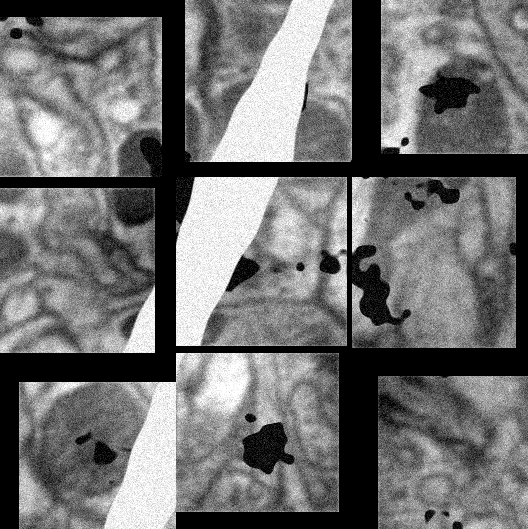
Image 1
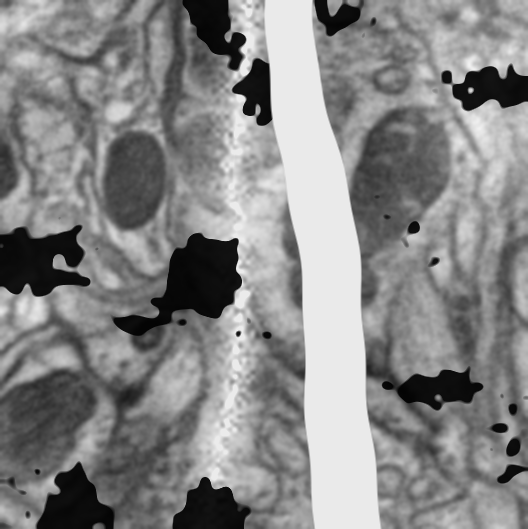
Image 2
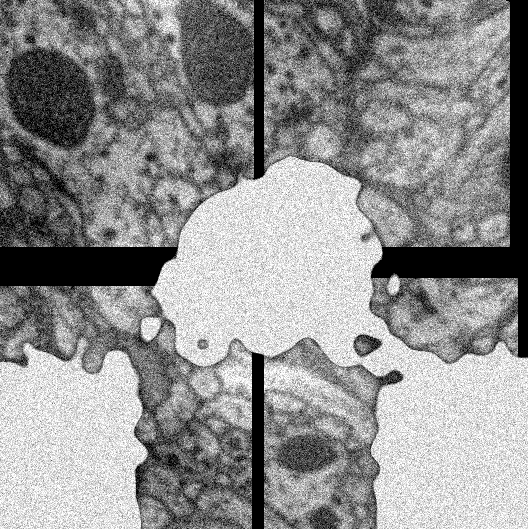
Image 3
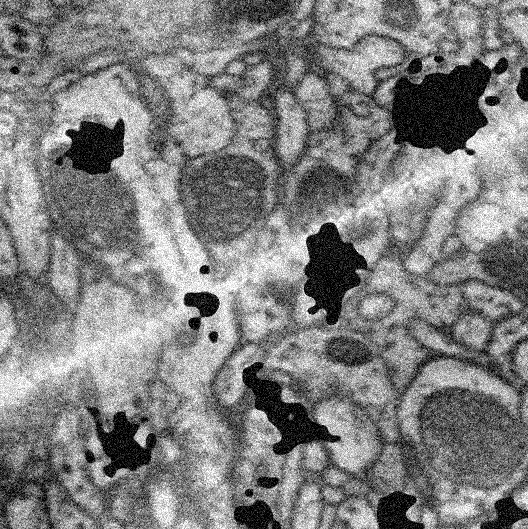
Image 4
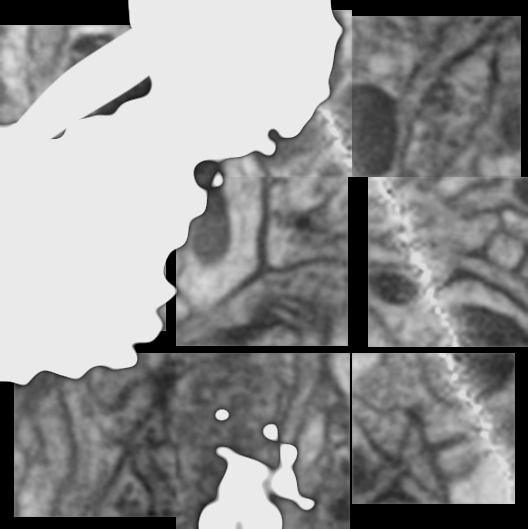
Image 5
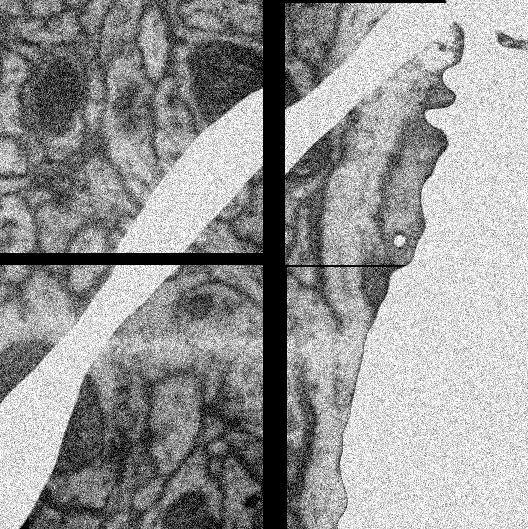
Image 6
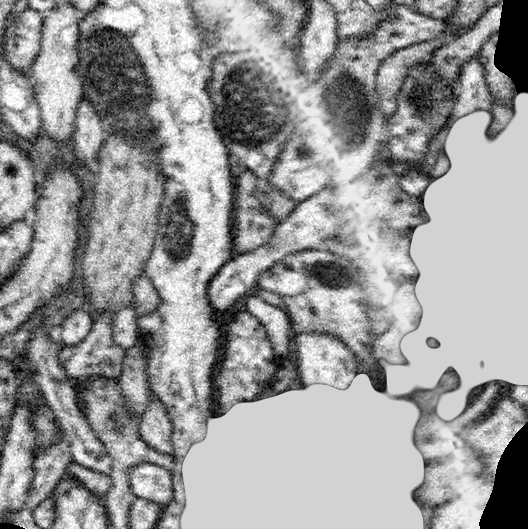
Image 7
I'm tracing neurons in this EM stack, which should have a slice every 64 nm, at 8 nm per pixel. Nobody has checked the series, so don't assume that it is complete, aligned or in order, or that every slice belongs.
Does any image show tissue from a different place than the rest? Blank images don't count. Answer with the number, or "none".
3

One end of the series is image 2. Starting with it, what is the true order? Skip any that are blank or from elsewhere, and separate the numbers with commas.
2, 1, 5, 4, 7, 6

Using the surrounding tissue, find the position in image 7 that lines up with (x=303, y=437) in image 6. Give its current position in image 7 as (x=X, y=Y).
(x=227, y=396)

